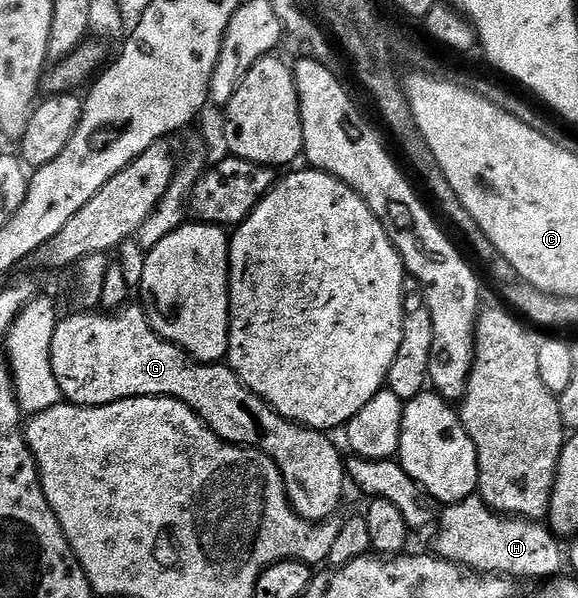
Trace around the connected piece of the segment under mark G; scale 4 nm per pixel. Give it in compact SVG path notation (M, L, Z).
M128 303L122 309L114 311L83 312L87 313L64 316L53 331L53 375L57 375L57 387L61 387L64 402L97 407L117 403L127 397L173 397L176 401L184 401L221 440L248 449L257 449L269 459L273 459L283 476L291 505L307 521L323 523L334 518L331 516L338 511L339 504L343 501L343 488L349 485L349 478L344 454L339 454L338 447L327 438L330 436L326 432L307 429L293 421L286 421L253 391L246 389L239 382L237 374L226 364L191 360L182 349L155 334L142 304Z

